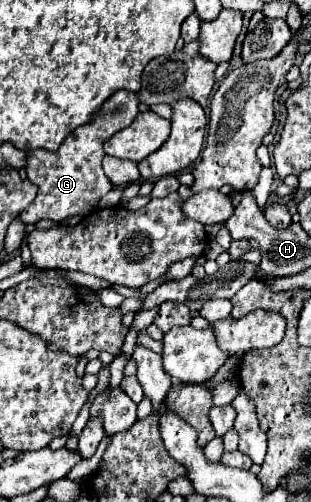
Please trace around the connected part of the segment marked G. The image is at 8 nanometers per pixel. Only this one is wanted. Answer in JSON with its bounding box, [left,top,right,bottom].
[18,90,140,224]

